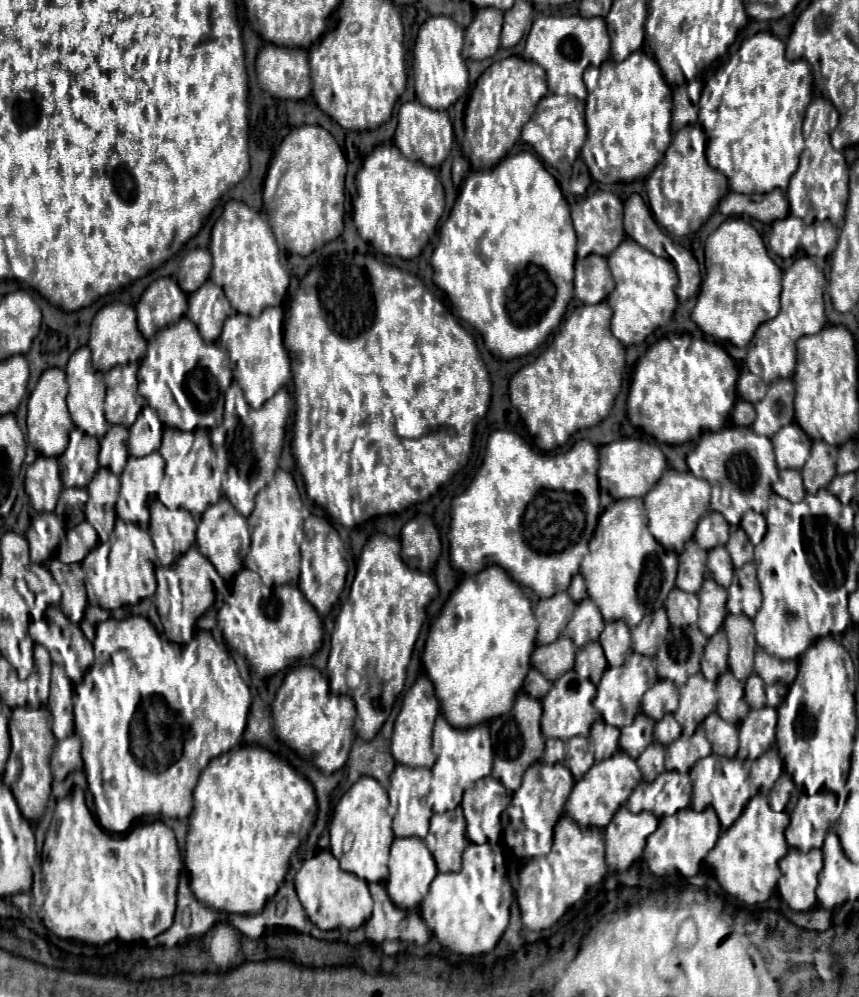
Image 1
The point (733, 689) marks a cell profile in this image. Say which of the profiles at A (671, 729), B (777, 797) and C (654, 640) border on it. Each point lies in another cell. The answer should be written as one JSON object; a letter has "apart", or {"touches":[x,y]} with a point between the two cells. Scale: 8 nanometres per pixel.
{"A":"apart","B":"apart","C":"apart"}

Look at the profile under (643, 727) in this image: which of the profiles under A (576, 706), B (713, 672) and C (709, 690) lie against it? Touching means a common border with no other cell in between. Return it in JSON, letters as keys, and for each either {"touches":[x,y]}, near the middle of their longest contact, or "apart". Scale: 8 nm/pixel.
{"A":"apart","B":"apart","C":"apart"}

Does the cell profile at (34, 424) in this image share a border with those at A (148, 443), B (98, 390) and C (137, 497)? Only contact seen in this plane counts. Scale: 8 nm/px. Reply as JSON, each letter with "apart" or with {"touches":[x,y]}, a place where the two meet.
{"A":"apart","B":{"touches":[66,399]},"C":"apart"}

